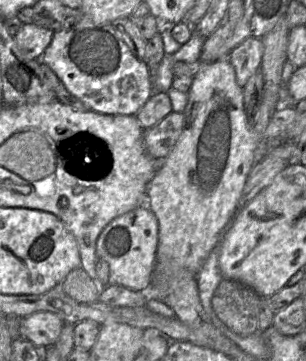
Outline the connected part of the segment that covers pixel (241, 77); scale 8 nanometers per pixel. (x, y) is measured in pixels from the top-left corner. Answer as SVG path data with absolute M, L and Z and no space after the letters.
M250 37L244 40L228 55L235 70L236 81L244 87L249 78L260 69L264 46L261 38Z

